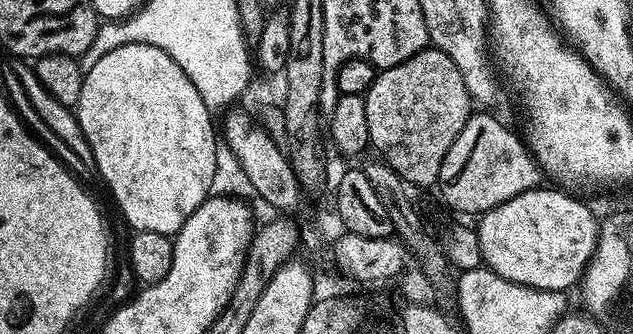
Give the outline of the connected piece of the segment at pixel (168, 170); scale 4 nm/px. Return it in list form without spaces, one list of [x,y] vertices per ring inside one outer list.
[[[128,43],[99,57],[95,66],[84,72],[75,114],[93,154],[95,171],[105,178],[122,217],[133,226],[134,232],[176,236],[187,217],[199,209],[204,199],[210,198],[219,144],[218,134],[216,137],[213,133],[213,121],[209,117],[211,108],[203,101],[187,73],[183,73],[183,69],[179,69],[163,49],[155,49],[155,45],[146,43]]]

